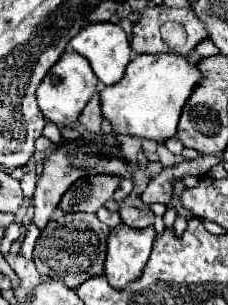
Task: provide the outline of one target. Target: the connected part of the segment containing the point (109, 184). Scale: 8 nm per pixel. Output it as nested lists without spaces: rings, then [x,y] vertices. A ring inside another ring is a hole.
[[[94,176],[94,178],[80,178],[66,190],[58,208],[62,212],[98,212],[106,200],[112,198],[114,190],[118,188],[120,178],[114,176]]]

